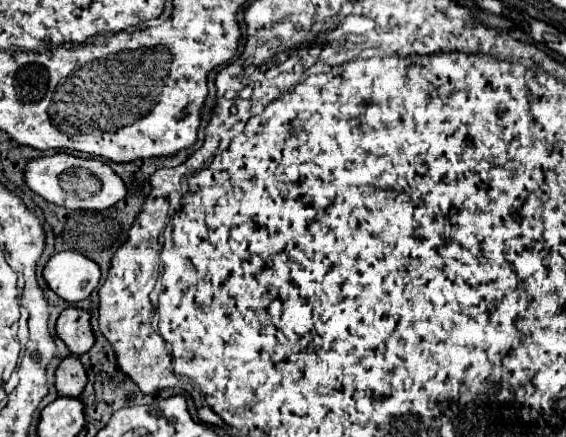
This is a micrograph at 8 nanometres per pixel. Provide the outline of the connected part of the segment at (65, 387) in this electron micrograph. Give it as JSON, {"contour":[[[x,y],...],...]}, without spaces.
{"contour":[[[68,356],[60,362],[58,370],[56,370],[56,390],[58,396],[80,396],[84,386],[88,382],[86,376],[86,368],[82,366],[82,362],[74,356]]]}

